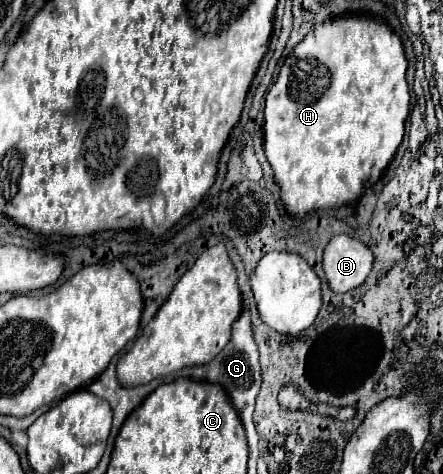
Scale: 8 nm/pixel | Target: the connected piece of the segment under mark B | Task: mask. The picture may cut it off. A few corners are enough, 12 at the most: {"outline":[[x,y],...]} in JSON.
{"outline":[[348,235],[330,239],[322,259],[330,289],[360,287],[372,251]]}

